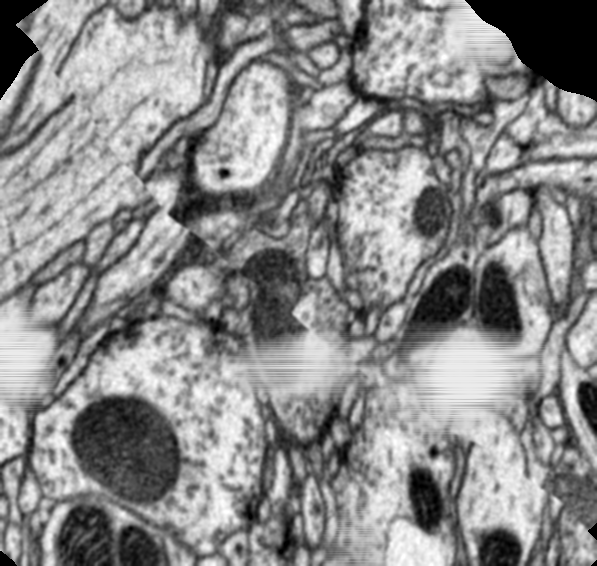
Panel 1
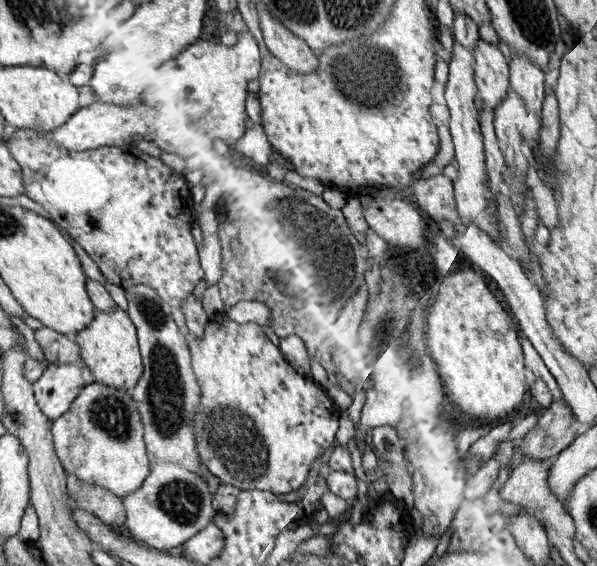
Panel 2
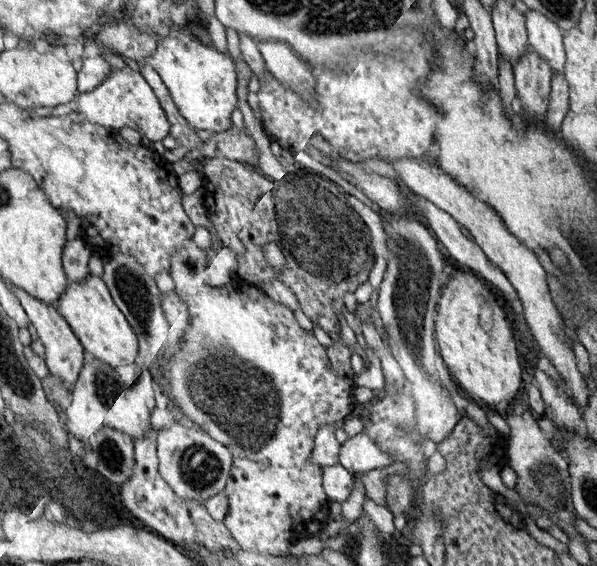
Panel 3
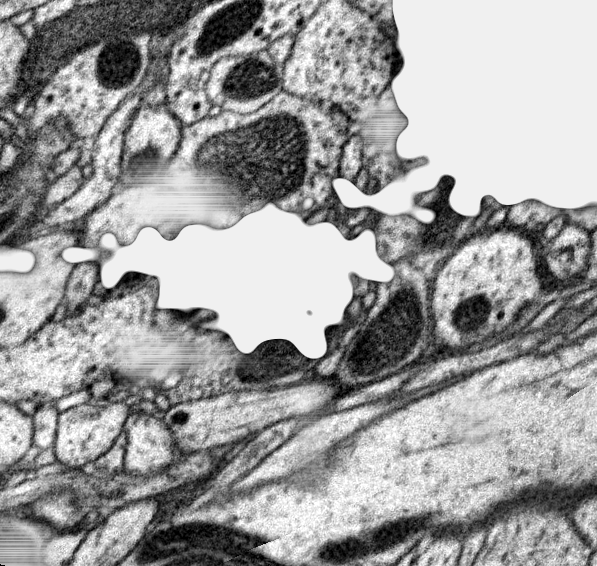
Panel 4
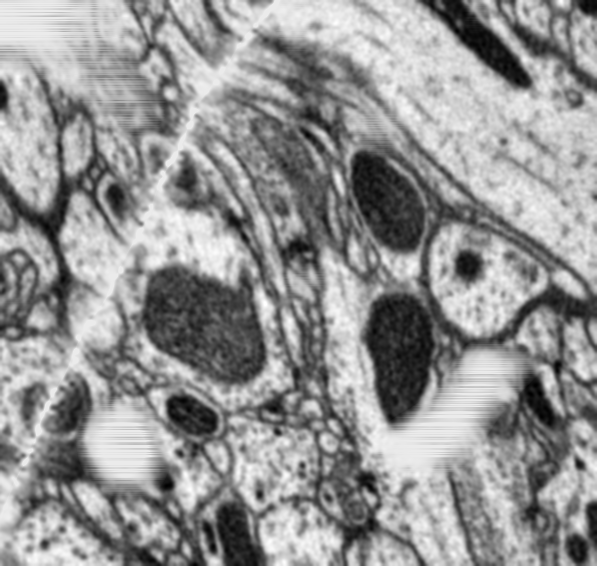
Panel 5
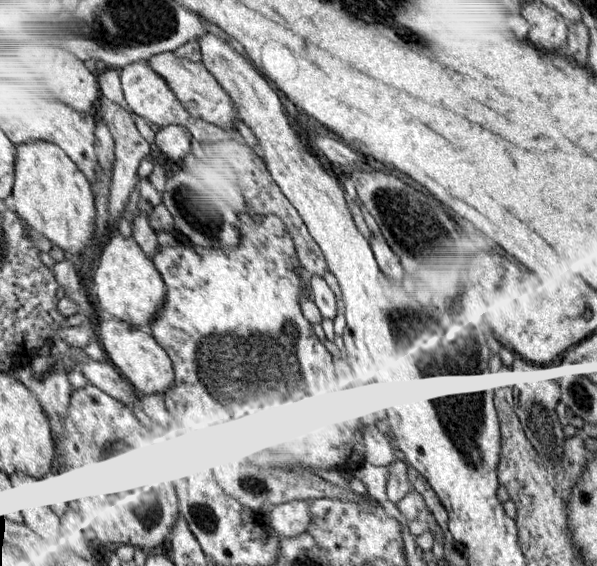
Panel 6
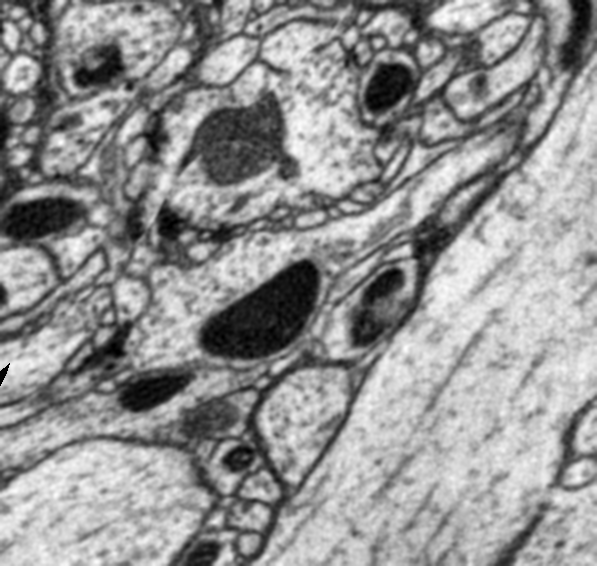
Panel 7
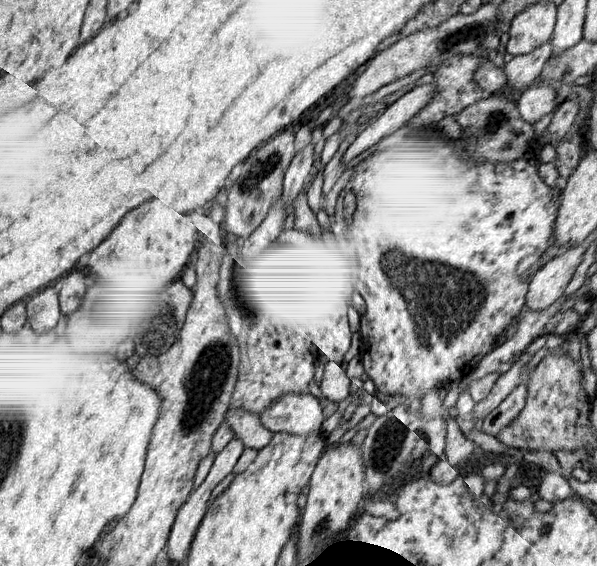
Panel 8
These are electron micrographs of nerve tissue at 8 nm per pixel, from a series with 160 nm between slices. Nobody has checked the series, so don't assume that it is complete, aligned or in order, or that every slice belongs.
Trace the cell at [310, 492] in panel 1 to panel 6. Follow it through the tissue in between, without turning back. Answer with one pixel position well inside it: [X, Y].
[146, 93]

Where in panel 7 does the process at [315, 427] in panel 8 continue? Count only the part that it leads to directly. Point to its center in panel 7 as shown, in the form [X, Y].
[130, 297]

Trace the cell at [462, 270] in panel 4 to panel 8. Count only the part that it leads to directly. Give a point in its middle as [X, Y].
[146, 250]

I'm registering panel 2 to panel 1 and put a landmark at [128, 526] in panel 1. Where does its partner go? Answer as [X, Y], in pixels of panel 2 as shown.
[326, 16]

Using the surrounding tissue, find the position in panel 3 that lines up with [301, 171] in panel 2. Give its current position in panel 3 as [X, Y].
[315, 155]

